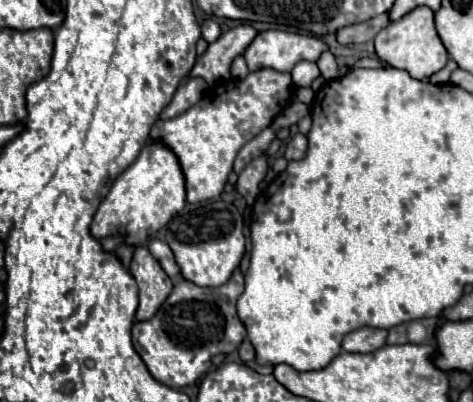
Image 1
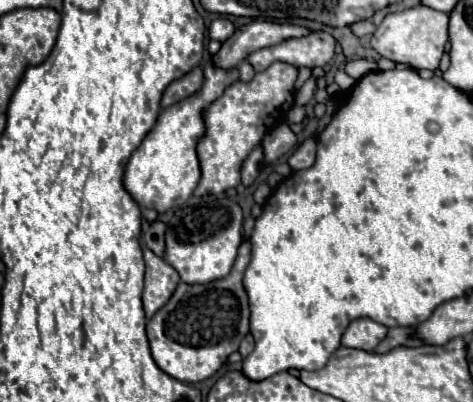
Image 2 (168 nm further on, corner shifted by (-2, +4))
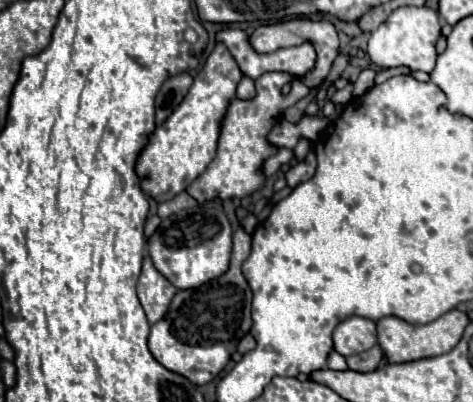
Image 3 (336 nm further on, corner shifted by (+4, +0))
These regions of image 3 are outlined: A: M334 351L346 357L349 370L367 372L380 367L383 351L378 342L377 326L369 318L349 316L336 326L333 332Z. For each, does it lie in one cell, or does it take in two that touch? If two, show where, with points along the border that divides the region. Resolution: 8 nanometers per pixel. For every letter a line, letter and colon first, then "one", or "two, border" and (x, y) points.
A: two, border (378, 344), (376, 343), (364, 351), (346, 357)

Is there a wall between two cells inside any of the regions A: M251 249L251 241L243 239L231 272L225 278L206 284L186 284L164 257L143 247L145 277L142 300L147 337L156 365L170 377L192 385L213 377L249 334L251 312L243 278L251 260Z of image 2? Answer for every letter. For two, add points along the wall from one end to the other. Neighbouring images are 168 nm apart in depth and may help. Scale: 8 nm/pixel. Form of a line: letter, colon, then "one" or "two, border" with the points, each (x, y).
A: two, border (181, 281), (166, 303), (152, 317), (147, 319)

